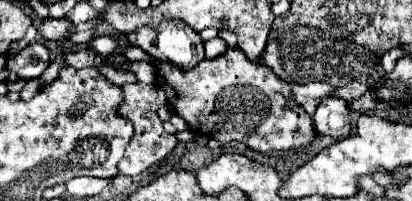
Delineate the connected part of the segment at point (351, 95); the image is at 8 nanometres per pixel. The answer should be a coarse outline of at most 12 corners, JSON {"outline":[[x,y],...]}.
{"outline":[[360,82],[338,88],[336,96],[348,102],[360,98],[368,88]]}

